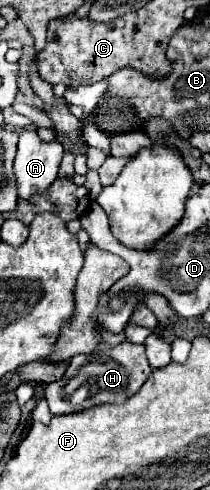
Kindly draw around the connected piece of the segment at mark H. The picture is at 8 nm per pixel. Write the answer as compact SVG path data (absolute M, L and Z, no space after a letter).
M123 341L121 345L107 349L107 353L75 355L75 359L69 361L65 375L59 381L47 385L45 399L53 415L69 415L101 403L125 403L131 393L135 395L141 389L149 375L151 367L145 357L145 347Z

